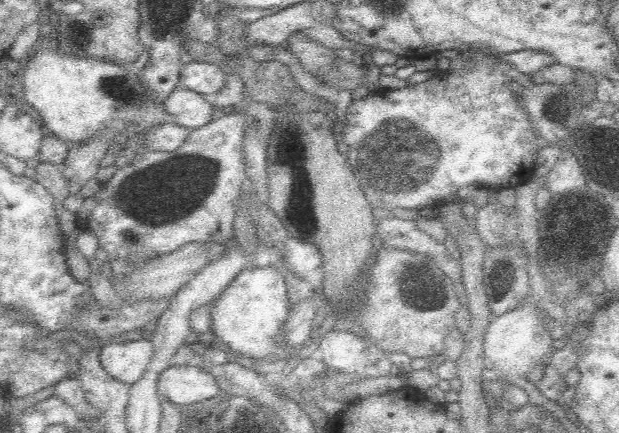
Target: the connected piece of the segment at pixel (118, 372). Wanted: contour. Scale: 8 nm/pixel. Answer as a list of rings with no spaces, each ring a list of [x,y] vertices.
[[[128,340],[126,344],[100,344],[104,370],[124,384],[134,384],[152,362],[154,344],[152,340]]]

